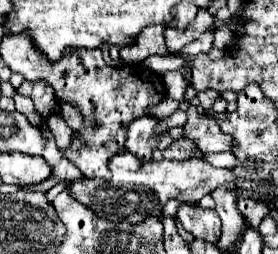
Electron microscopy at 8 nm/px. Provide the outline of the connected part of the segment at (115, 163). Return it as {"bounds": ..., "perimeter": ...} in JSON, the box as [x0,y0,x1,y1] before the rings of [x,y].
{"bounds":[69,152,239,222],"perimeter":[[[129,152],[117,154],[109,162],[111,180],[75,180],[69,186],[69,192],[85,206],[89,206],[99,218],[107,222],[139,222],[147,216],[161,216],[161,208],[169,198],[199,202],[205,194],[213,192],[219,186],[227,186],[239,194],[239,180],[235,180],[233,170],[229,168],[213,168],[203,158],[187,158],[187,160],[149,160],[141,162],[137,156]]]}

